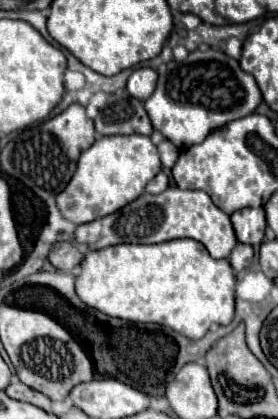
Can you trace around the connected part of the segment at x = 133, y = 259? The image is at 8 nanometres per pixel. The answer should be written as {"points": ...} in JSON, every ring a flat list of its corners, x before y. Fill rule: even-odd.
{"points":[[190,238,170,240,162,244,118,244,108,246,100,252,88,252,80,264,80,274,76,276,78,298,112,318,132,320,132,322,152,322,172,328,186,338,202,338,212,324,230,324,234,318,234,270,228,260,216,260,208,250]]}

